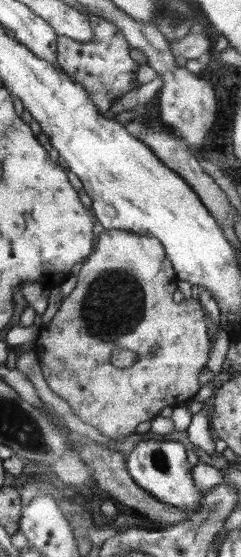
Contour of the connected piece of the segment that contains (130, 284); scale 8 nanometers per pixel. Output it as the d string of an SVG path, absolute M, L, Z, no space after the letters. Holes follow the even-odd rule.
M105 229L104 232L97 236L94 250L82 262L78 281L72 292L63 298L61 306L56 311L53 318L42 325L36 331L34 349L38 355L39 362L42 369L42 374L46 379L50 390L54 394L62 397L70 405L70 408L82 422L89 424L92 428L96 428L100 434L108 436L112 440L124 439L133 434L136 426L140 422L151 421L154 417L161 414L164 407L176 407L184 404L186 401L192 399L200 390L200 382L198 380L200 371L207 367L210 358L210 335L208 335L208 327L211 325L208 319L208 314L199 299L183 299L180 303L174 302L172 296L176 289L178 289L178 278L173 269L172 263L166 257L164 245L160 243L160 239L148 235L133 234L132 232L124 230ZM115 348L124 348L136 354L136 362L130 368L116 368L111 364L112 350Z

